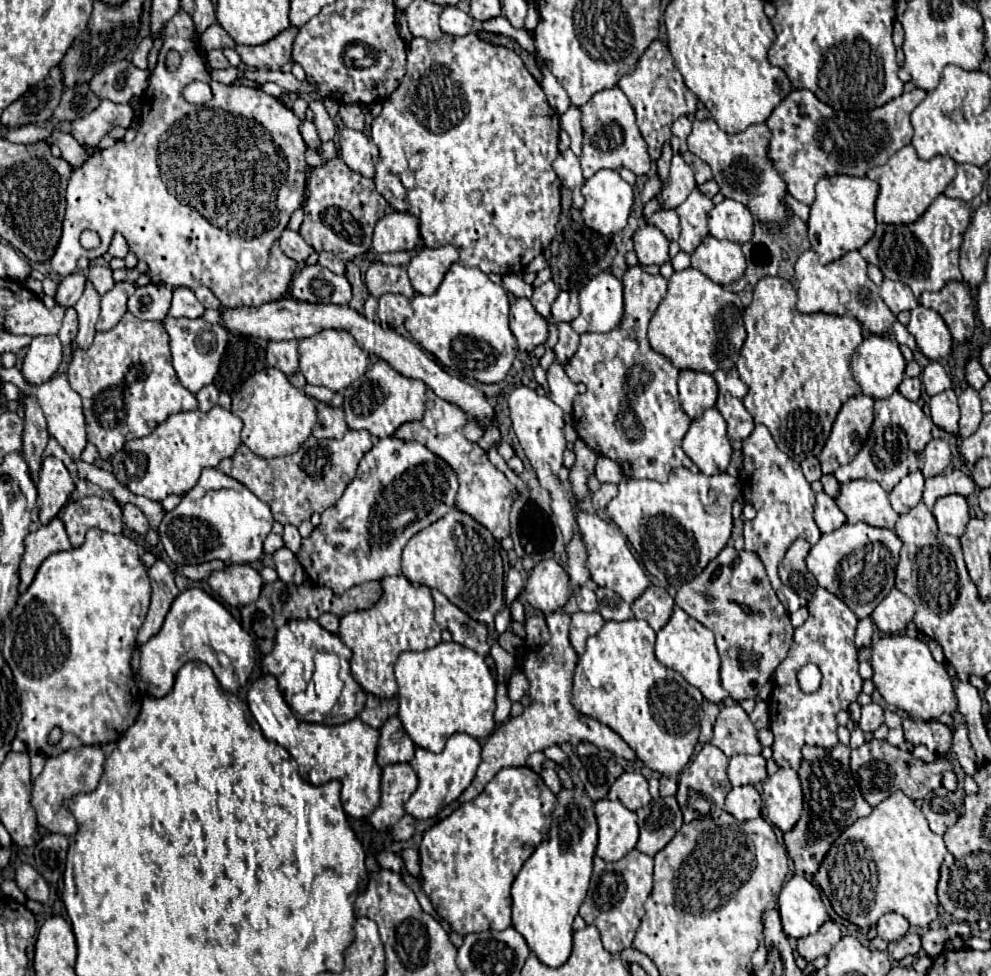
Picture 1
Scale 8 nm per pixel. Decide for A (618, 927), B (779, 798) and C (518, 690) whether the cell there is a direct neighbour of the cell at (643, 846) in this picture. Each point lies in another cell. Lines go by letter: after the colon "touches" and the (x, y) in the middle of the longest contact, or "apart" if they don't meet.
A: touches (643, 853)
B: apart
C: apart

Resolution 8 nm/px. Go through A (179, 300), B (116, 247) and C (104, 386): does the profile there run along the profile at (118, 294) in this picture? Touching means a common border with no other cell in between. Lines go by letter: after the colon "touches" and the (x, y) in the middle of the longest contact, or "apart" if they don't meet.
A: apart
B: apart
C: touches (114, 326)

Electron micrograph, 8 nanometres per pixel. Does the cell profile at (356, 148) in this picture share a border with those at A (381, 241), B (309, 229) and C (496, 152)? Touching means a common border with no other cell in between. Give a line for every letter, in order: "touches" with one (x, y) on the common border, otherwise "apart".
A: apart
B: touches (352, 169)
C: touches (378, 153)

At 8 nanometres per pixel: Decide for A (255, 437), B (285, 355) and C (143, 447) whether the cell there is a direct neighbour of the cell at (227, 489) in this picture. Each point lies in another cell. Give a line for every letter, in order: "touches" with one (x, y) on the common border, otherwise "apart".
A: apart
B: apart
C: touches (198, 478)

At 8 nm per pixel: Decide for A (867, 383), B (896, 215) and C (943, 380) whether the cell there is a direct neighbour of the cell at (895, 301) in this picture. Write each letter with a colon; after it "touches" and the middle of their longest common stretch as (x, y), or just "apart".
A: apart
B: apart
C: apart

